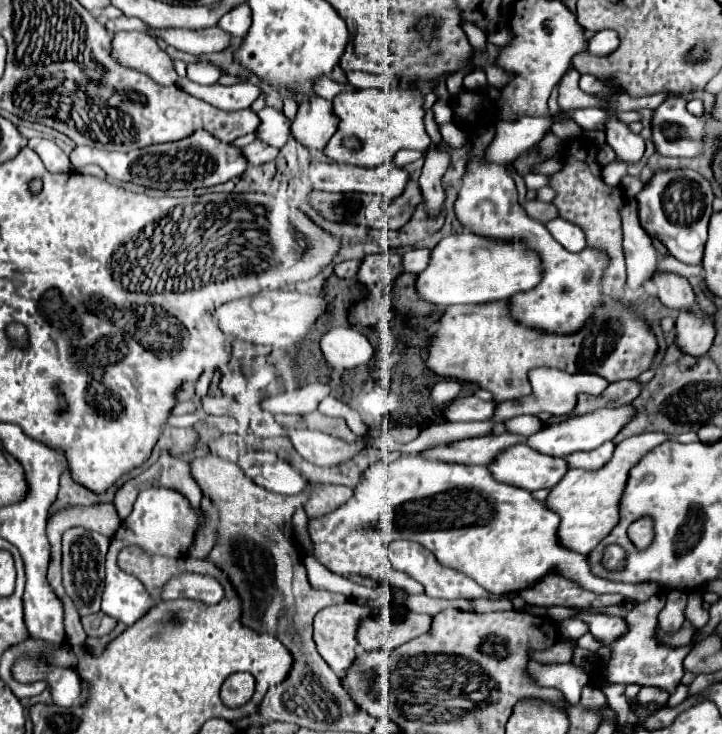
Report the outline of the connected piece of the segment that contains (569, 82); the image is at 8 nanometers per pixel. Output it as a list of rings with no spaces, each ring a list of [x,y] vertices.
[[[569,69],[559,82],[558,104],[562,110],[581,109],[587,107],[597,107],[603,109],[606,103],[599,101],[597,97],[581,91],[578,86],[580,73],[574,69]]]

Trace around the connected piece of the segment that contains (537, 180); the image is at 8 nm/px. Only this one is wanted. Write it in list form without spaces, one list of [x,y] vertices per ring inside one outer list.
[[[541,173],[525,175],[525,185],[527,185],[527,189],[541,189],[541,187],[549,185],[549,181],[551,181],[551,175],[541,175]]]

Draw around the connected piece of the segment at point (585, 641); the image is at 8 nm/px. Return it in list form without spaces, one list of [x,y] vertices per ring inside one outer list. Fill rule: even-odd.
[[[589,632],[577,640],[577,645],[583,649],[587,649],[593,653],[596,653],[596,650],[601,647],[602,643],[601,641],[597,641],[597,639],[595,639]]]

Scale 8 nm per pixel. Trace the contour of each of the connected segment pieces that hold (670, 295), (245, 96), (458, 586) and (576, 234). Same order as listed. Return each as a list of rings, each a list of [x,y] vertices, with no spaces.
[[[655,271],[653,281],[659,287],[663,305],[675,309],[689,309],[695,305],[693,289],[685,277],[669,271]]]
[[[189,81],[185,85],[185,91],[197,99],[203,99],[223,111],[237,111],[237,109],[247,109],[251,103],[259,97],[261,89],[253,83],[239,83],[239,85],[197,85]]]
[[[393,541],[389,545],[389,559],[391,559],[391,563],[393,563],[393,567],[397,571],[403,571],[403,573],[411,575],[413,579],[417,579],[425,587],[425,593],[429,597],[441,597],[441,599],[479,599],[479,597],[503,599],[501,595],[495,595],[495,593],[485,591],[481,585],[477,585],[465,573],[459,573],[455,569],[447,569],[447,567],[439,565],[435,561],[433,553],[427,551],[427,549],[423,549],[423,545],[419,545],[417,541]]]
[[[558,217],[557,219],[553,219],[553,221],[549,221],[545,227],[549,229],[549,233],[551,233],[567,251],[571,251],[571,253],[583,251],[583,247],[585,247],[585,233],[583,233],[583,229],[581,229],[579,225],[575,227],[573,223]]]

